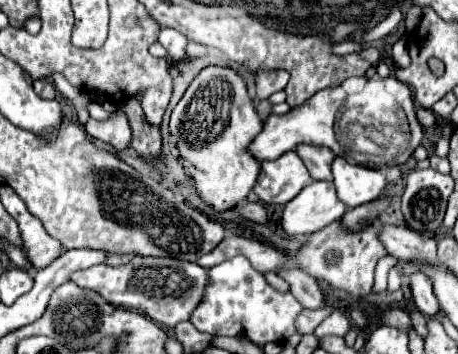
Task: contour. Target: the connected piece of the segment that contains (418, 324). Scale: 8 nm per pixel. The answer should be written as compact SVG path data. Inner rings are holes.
M411 309L411 325L413 325L413 329L415 329L421 337L427 335L427 319L425 319L425 315L421 315L417 309Z

